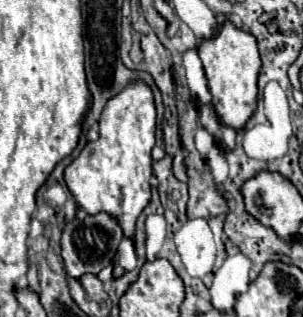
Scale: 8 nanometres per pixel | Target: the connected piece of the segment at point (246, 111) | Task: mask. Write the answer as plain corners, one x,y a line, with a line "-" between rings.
224,23
218,31
216,37
202,41
198,45
198,55
204,63
204,71
208,77
208,87
212,93
212,105
216,113
220,115
222,123
232,127
234,131
240,131
252,113
256,111
256,101
258,101
258,73
260,73
260,55
256,47
256,39
234,27
232,23

